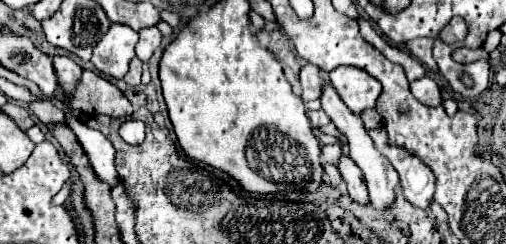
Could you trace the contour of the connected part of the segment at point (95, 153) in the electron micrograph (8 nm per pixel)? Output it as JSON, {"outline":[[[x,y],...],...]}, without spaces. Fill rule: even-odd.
{"outline":[[[67,104],[66,106],[69,109],[69,112],[65,115],[66,123],[77,135],[85,155],[89,157],[89,163],[91,163],[93,171],[109,187],[115,187],[119,183],[119,175],[117,175],[115,163],[113,163],[115,149],[109,145],[109,141],[100,131],[91,129],[80,119],[74,118],[72,108]]]}

